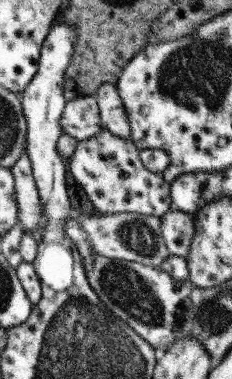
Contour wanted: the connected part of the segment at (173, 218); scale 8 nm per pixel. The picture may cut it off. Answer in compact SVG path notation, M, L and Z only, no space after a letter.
M170 208L158 217L167 252L185 258L194 235L192 214Z

